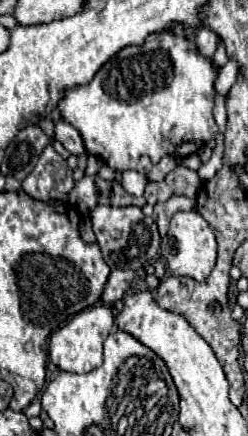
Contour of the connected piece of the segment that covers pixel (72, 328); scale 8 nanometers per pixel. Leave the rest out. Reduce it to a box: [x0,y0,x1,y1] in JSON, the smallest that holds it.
[49,303,113,373]

